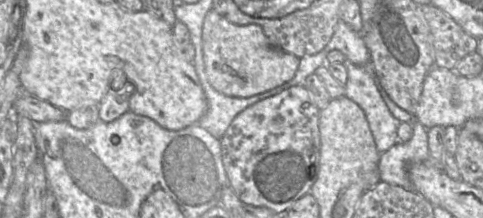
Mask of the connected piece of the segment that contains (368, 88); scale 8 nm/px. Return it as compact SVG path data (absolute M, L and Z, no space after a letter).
M346 63L348 78L345 97L354 101L363 110L373 135L376 148L383 153L397 141L398 120L393 117L384 102L371 63L357 66Z

